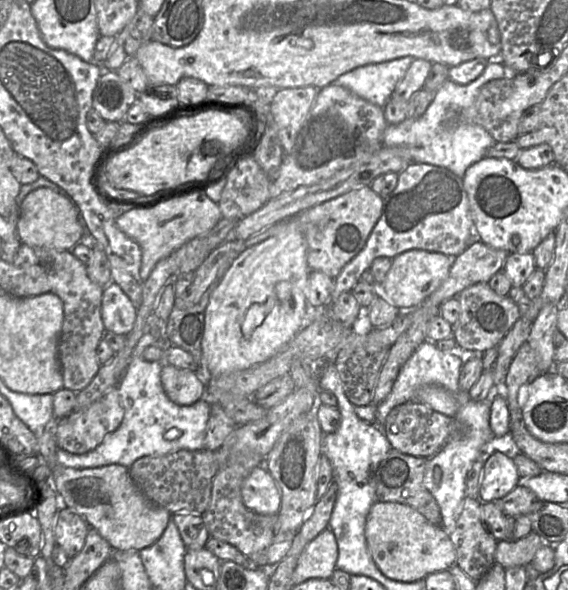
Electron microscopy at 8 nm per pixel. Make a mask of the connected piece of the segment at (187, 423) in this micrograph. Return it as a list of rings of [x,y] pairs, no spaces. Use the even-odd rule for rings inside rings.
[[[144,333],[142,335],[134,347],[130,362],[118,383],[120,402],[124,409],[124,417],[119,427],[107,435],[95,449],[85,454],[73,454],[58,447],[57,458],[61,465],[83,469],[120,464],[130,468],[130,463],[134,463],[141,457],[164,456],[179,450],[196,451],[203,449],[211,405],[205,398],[196,401],[192,405],[178,405],[168,398],[161,382],[162,367],[168,363],[159,360],[146,361],[141,356],[145,348],[154,344],[163,344],[163,341],[159,337],[152,336],[150,333]]]

